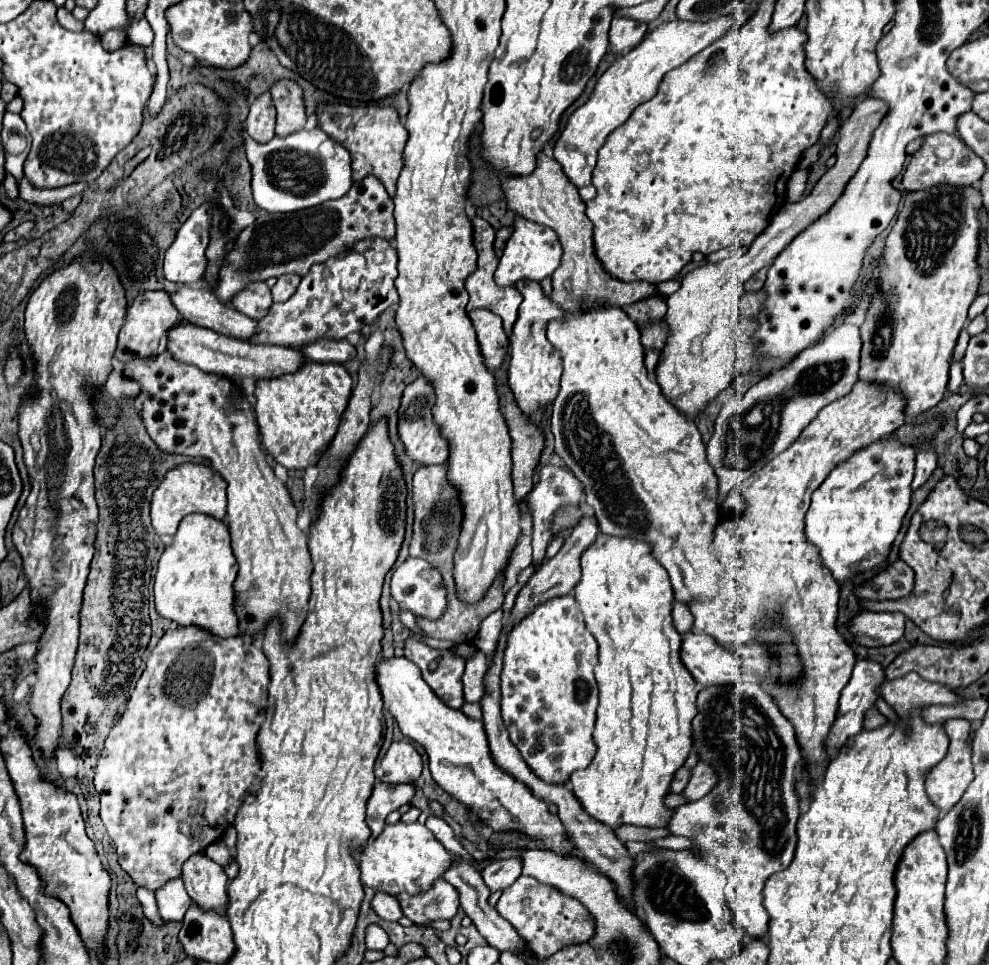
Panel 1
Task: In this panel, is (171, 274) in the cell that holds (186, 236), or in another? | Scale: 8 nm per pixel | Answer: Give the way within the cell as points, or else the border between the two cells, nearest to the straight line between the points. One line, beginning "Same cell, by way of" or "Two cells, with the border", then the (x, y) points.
Same cell, by way of (176, 253)

